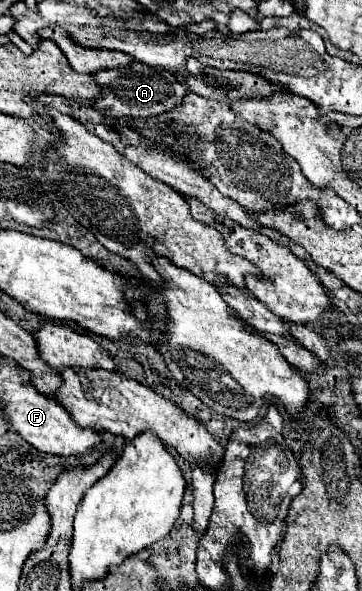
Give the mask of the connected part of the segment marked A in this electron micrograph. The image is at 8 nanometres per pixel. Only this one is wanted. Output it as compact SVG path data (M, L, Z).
M133 62L127 68L101 70L95 74L95 82L103 86L103 94L93 104L95 110L103 110L113 118L147 118L159 116L175 110L179 102L183 102L187 88L177 80L177 76L163 68L151 68L141 62Z

